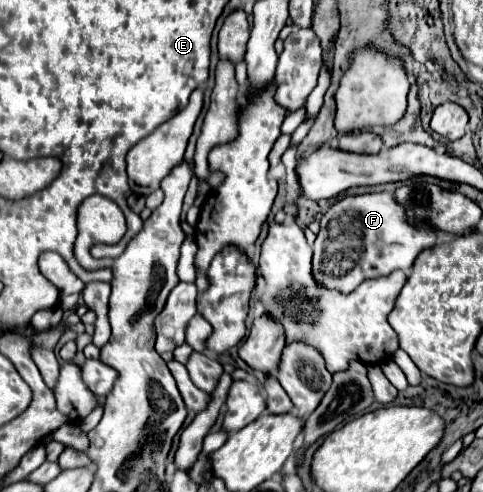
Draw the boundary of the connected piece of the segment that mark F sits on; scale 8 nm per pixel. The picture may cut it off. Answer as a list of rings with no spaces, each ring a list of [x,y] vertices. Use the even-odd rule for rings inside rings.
[[[361,194],[347,196],[333,204],[321,218],[321,232],[313,244],[313,276],[327,288],[337,288],[341,292],[355,290],[363,280],[387,276],[393,270],[411,270],[413,260],[423,248],[435,246],[439,230],[435,226],[415,226],[407,220],[407,210],[403,204],[395,202],[393,194]]]

